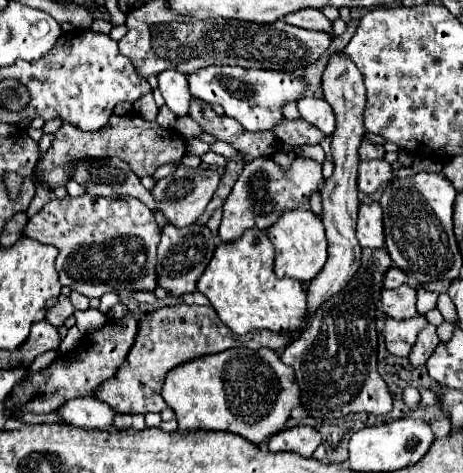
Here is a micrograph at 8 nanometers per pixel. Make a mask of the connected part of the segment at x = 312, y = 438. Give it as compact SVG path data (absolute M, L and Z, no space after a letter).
M297 425L279 431L269 439L269 451L293 451L301 457L311 457L311 453L321 445L321 433L309 425Z

